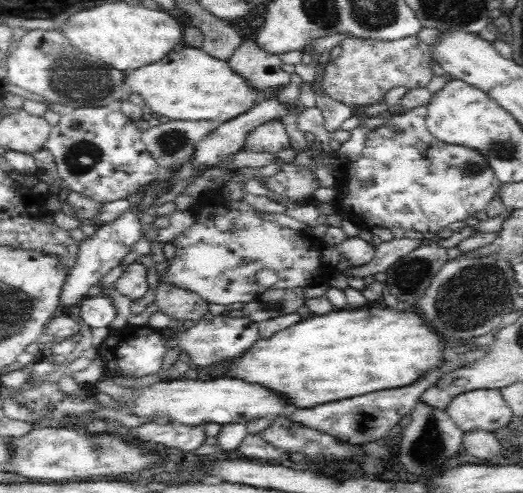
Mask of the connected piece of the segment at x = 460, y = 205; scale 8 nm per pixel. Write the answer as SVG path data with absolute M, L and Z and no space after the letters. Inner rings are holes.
M419 105L419 107L413 107L413 109L401 109L392 110L386 114L386 118L389 123L395 124L401 128L401 133L393 133L388 125L379 125L379 127L373 128L373 131L365 133L365 145L362 153L359 155L359 159L355 162L342 162L338 169L335 171L339 182L336 188L339 190L339 196L336 199L334 205L336 207L336 213L343 216L343 219L350 219L358 224L360 227L385 227L385 229L402 229L403 231L421 231L421 233L438 233L443 227L449 227L451 223L455 221L464 221L473 217L475 213L483 211L487 204L499 194L502 184L495 177L494 169L487 163L487 156L479 152L479 150L466 145L449 145L436 140L426 126L426 116L428 113L428 105Z

